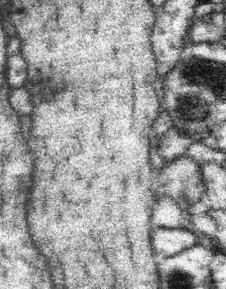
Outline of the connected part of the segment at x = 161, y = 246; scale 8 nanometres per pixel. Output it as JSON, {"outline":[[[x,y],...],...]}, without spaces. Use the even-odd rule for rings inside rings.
{"outline":[[[157,227],[152,231],[154,253],[169,257],[197,244],[197,236],[187,229]]]}

